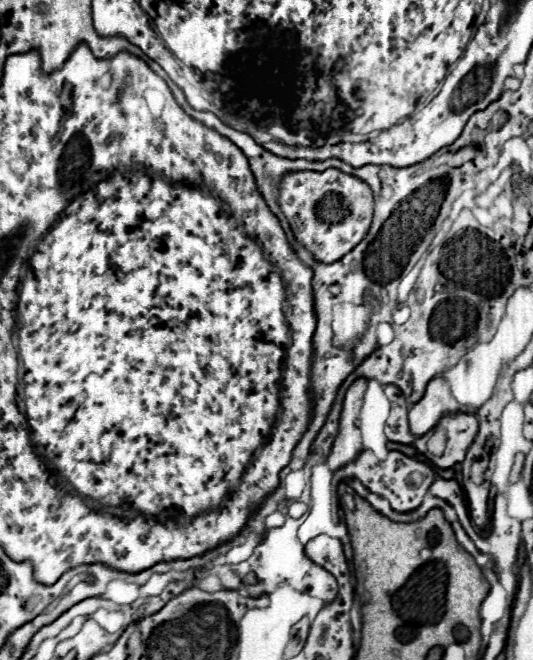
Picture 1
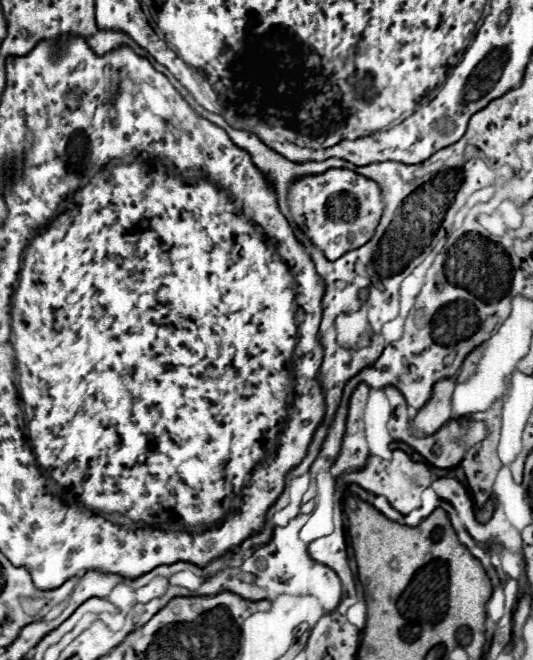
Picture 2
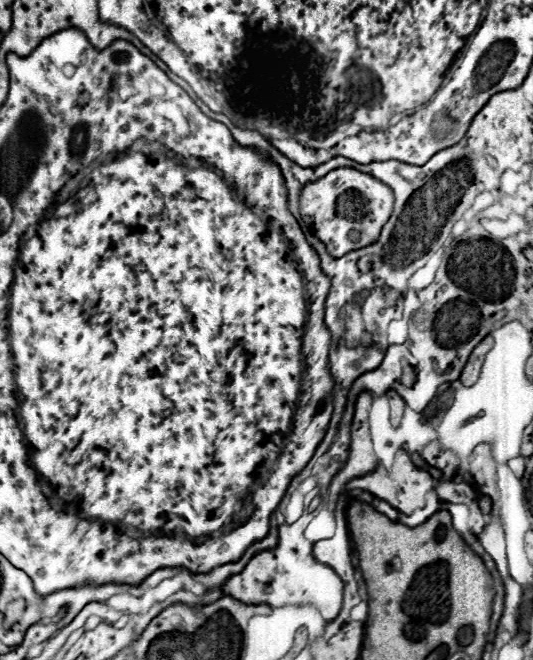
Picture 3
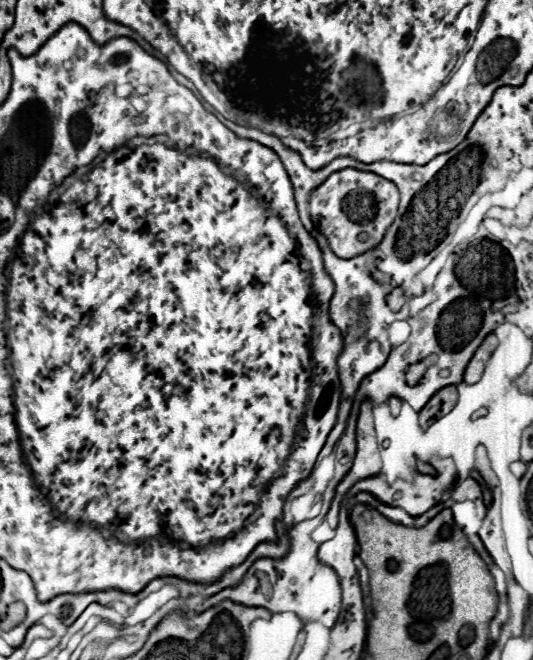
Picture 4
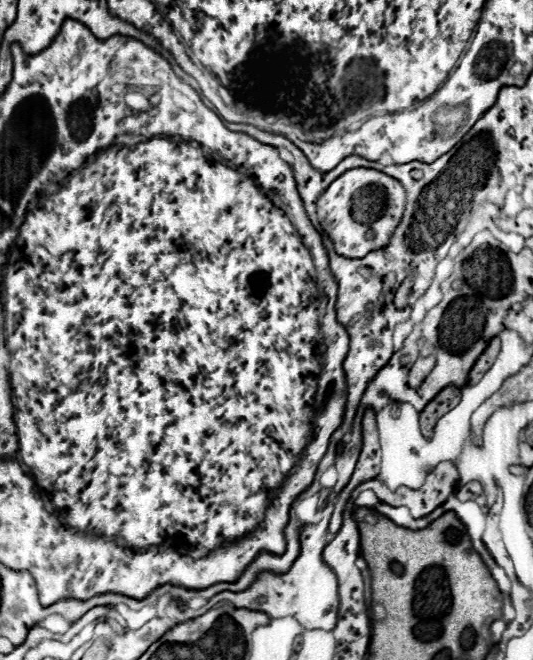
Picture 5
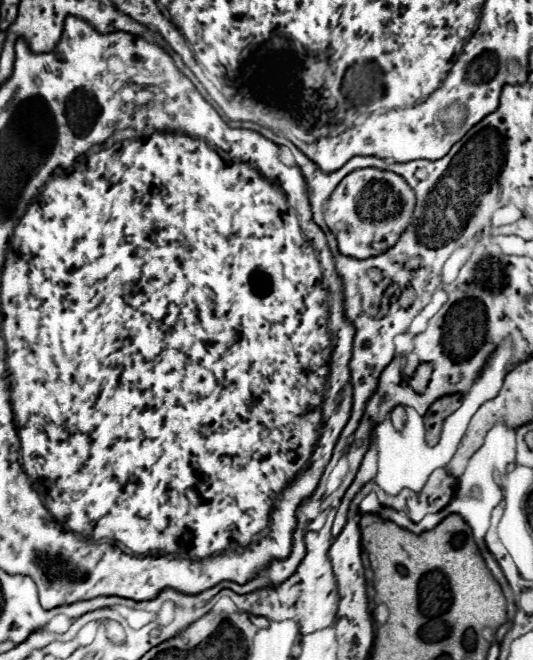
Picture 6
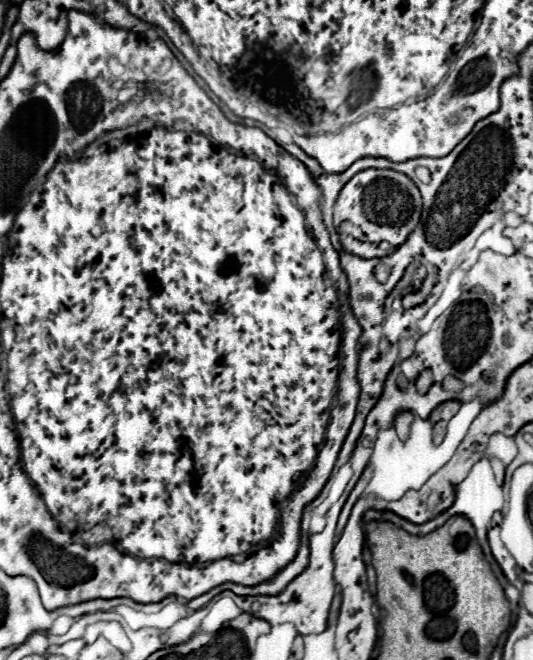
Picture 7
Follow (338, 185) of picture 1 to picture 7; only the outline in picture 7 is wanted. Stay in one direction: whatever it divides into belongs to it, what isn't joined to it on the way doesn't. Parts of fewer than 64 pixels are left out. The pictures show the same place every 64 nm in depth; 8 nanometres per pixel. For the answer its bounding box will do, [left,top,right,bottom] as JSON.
[334,168,422,258]

